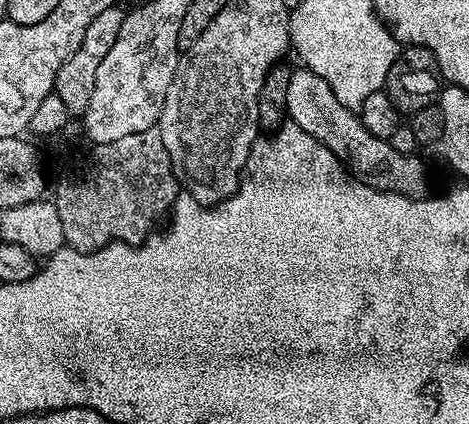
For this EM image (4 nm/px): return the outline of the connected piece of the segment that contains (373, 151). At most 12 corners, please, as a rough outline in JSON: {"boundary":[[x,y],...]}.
{"boundary":[[311,69],[286,116],[366,185],[421,198],[426,165],[372,135]]}

